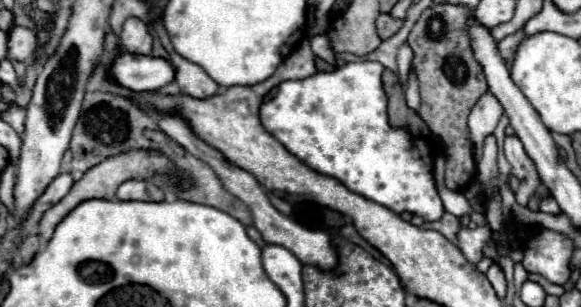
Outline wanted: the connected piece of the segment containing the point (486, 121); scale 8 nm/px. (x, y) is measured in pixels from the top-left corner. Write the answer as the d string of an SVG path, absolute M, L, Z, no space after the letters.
M490 91L484 93L484 97L480 97L480 101L472 107L470 117L468 117L468 127L470 127L470 139L474 143L476 161L482 157L484 137L494 133L502 113L504 113L504 109L502 109L500 101L496 101L496 97Z

